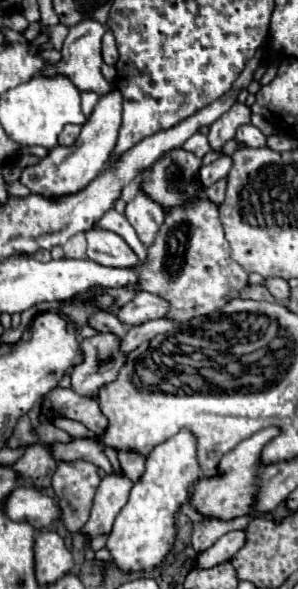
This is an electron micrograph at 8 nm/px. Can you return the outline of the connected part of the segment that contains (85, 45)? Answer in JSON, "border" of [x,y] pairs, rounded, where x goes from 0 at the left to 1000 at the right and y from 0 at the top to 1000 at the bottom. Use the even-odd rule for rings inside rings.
{"border":[[[275,34],[255,44],[242,44],[221,68],[215,68],[208,102],[195,109],[174,109],[168,119],[141,119],[141,126],[195,126],[195,119],[208,119],[208,126],[235,126],[235,132],[248,132],[248,143],[262,146],[262,153],[309,153],[329,160],[369,156],[383,143],[349,136],[342,122],[336,122],[336,112],[342,112],[336,71],[342,71],[349,54],[356,54],[349,41],[336,41],[322,34]]]}

